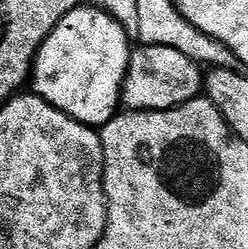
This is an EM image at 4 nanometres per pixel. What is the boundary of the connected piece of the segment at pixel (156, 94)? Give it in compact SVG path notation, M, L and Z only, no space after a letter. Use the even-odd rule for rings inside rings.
M141 45L129 56L121 102L129 111L166 111L198 98L202 91L203 71L197 61L178 49Z

